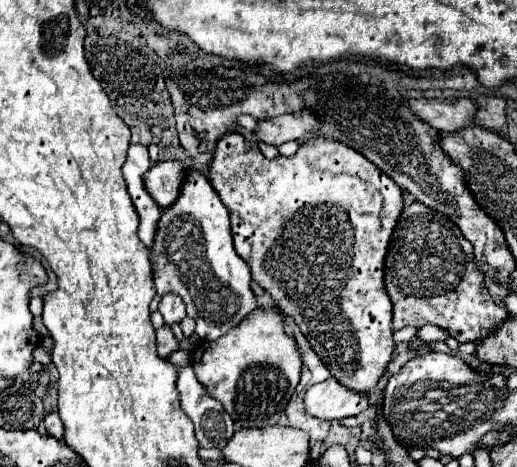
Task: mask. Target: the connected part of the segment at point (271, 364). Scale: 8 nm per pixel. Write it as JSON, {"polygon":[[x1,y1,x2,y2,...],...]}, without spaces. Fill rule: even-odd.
{"polygon":[[257,307,217,341,199,341,193,351,193,367,201,385,207,387,235,423,241,427,269,427,279,421,299,375,301,357,293,337,285,333,279,311]]}

